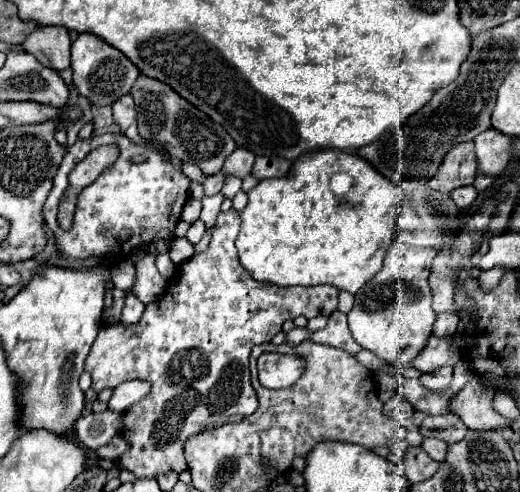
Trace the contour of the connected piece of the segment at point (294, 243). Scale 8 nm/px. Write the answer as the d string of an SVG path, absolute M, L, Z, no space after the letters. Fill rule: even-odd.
M320 149L300 155L288 175L280 179L264 179L248 193L248 205L242 211L242 227L236 239L240 265L256 279L274 283L278 287L292 285L334 285L342 291L358 293L382 267L384 251L390 247L396 235L396 209L402 199L402 189L390 179L384 179L370 163L358 159L358 155ZM334 173L348 173L354 183L342 197L330 191L330 177Z

